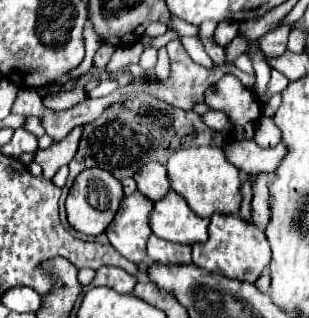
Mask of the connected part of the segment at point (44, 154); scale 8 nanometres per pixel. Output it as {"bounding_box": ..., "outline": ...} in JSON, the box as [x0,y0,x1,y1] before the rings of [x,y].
{"bounding_box":[33,127,81,179],"outline":[[[81,127],[73,129],[65,139],[53,143],[51,147],[35,151],[33,157],[43,167],[45,179],[51,179],[59,167],[67,165],[73,159],[73,155],[77,153],[77,147],[79,147],[79,139],[81,139]]]}

